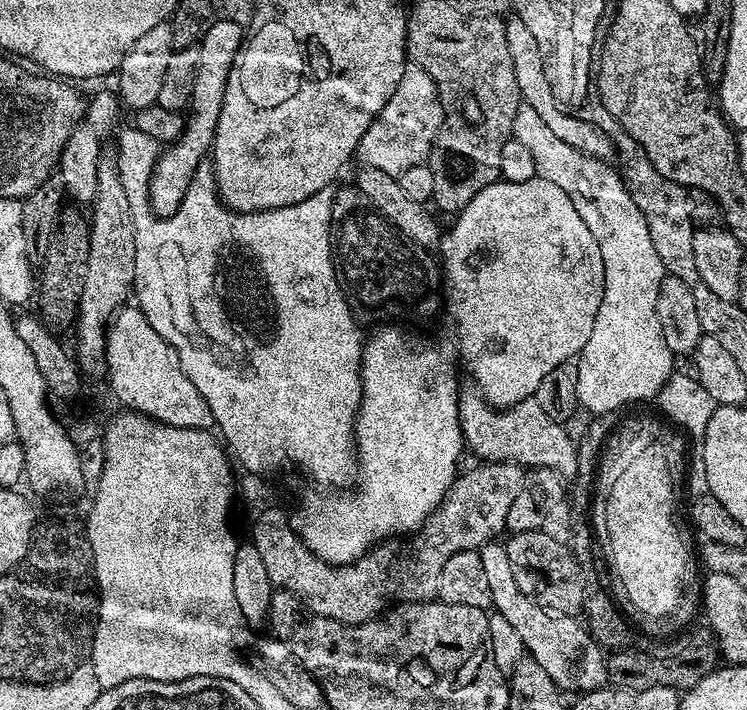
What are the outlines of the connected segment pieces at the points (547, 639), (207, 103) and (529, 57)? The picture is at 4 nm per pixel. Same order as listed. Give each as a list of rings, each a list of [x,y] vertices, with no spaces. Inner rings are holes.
[[[489,542],[482,545],[478,551],[482,560],[482,570],[486,570],[486,582],[490,582],[492,608],[498,614],[502,614],[502,618],[506,618],[506,622],[510,622],[510,626],[514,626],[514,630],[522,638],[525,653],[532,656],[534,662],[538,662],[538,666],[542,666],[542,670],[546,670],[546,674],[550,674],[553,682],[565,693],[576,692],[575,694],[583,694],[593,692],[596,688],[605,687],[609,683],[608,662],[605,653],[600,645],[593,640],[592,634],[587,627],[576,616],[561,616],[557,613],[549,612],[547,608],[542,607],[533,599],[529,593],[528,597],[520,589],[519,582],[516,581],[516,576],[518,576],[517,569],[512,567],[503,543]]]
[[[218,18],[206,30],[199,42],[198,78],[194,78],[194,94],[186,112],[182,134],[161,151],[150,178],[150,202],[157,216],[172,216],[182,206],[186,190],[190,190],[196,171],[205,163],[212,151],[212,143],[218,130],[218,114],[222,114],[222,98],[226,98],[226,82],[230,78],[230,66],[239,54],[246,39],[246,29],[238,22]]]
[[[517,16],[509,17],[505,21],[504,29],[506,30],[506,42],[509,47],[510,58],[513,59],[514,76],[517,79],[521,101],[528,104],[532,110],[537,111],[541,115],[542,122],[545,122],[546,126],[562,142],[569,143],[574,149],[594,157],[596,160],[611,161],[610,158],[615,157],[616,151],[609,136],[590,121],[584,121],[577,114],[569,114],[557,103],[549,79],[546,78],[541,46],[536,42],[524,22]]]

